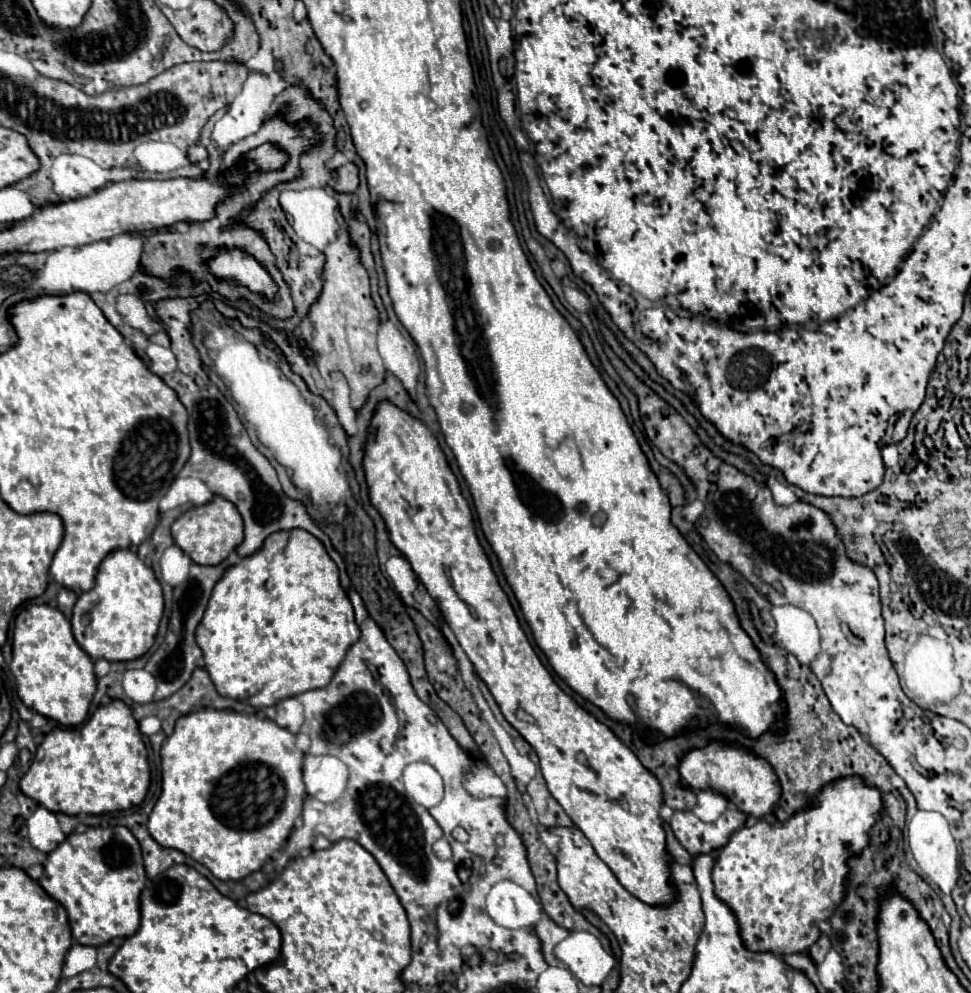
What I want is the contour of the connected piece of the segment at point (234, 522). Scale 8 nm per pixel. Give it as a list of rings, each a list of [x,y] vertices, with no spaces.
[[[215,496],[209,504],[195,506],[185,514],[181,514],[173,522],[171,534],[175,544],[181,550],[185,550],[185,554],[189,554],[189,558],[195,564],[215,566],[215,564],[221,564],[229,556],[229,552],[233,552],[243,542],[243,522],[237,508],[229,500]]]

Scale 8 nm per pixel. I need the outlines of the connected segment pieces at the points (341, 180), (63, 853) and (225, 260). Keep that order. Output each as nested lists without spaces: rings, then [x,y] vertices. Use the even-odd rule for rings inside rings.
[[[353,162],[343,164],[337,170],[337,184],[335,190],[337,192],[355,192],[359,186],[359,168]]]
[[[115,826],[115,828],[89,828],[83,834],[73,832],[65,838],[65,842],[61,842],[61,846],[49,852],[47,862],[43,864],[43,870],[45,872],[39,884],[53,900],[57,900],[67,910],[73,938],[79,944],[101,946],[111,942],[113,938],[133,936],[137,932],[137,926],[141,922],[139,896],[141,896],[141,890],[145,888],[147,878],[145,878],[139,842],[129,828]]]
[[[219,246],[215,256],[205,260],[209,272],[227,282],[235,282],[255,294],[265,296],[269,302],[275,300],[277,296],[277,284],[269,270],[249,252],[241,248],[229,248],[229,246]]]

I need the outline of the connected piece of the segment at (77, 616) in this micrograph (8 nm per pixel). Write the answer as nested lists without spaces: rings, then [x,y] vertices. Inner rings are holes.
[[[115,550],[101,562],[95,588],[79,596],[73,608],[71,624],[73,624],[75,640],[93,660],[105,658],[109,662],[125,662],[125,660],[135,660],[143,656],[145,650],[153,646],[161,616],[163,616],[163,592],[153,570],[145,566],[133,550]]]

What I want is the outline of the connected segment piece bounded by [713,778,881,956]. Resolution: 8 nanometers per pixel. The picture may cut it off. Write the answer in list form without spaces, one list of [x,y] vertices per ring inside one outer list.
[[[837,778],[837,782],[829,782],[829,786],[825,786],[825,790],[817,792],[817,798],[813,798],[811,806],[807,806],[805,810],[799,810],[797,814],[791,814],[787,820],[783,820],[783,822],[781,820],[775,820],[775,822],[757,820],[753,826],[743,826],[741,830],[737,830],[731,836],[731,840],[717,854],[717,860],[713,866],[713,884],[715,884],[717,898],[721,898],[737,916],[741,938],[749,950],[773,952],[773,954],[781,956],[781,954],[793,954],[793,952],[807,952],[819,940],[819,936],[821,936],[819,924],[831,920],[833,910],[837,910],[837,906],[841,904],[841,898],[845,898],[849,860],[855,856],[861,856],[863,848],[869,846],[869,830],[881,820],[881,818],[877,818],[877,814],[881,814],[881,790],[869,790],[869,786],[865,786],[865,782],[861,782],[861,778]]]

